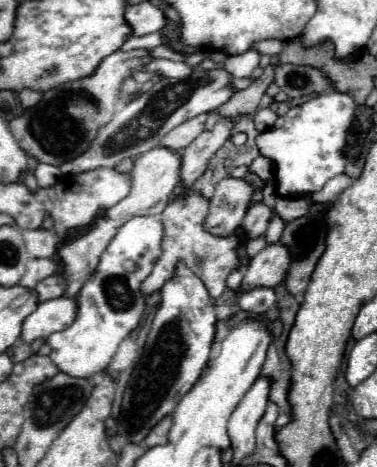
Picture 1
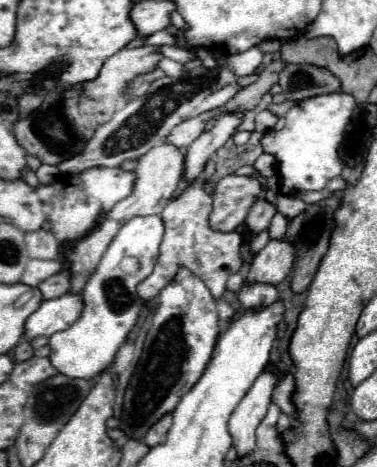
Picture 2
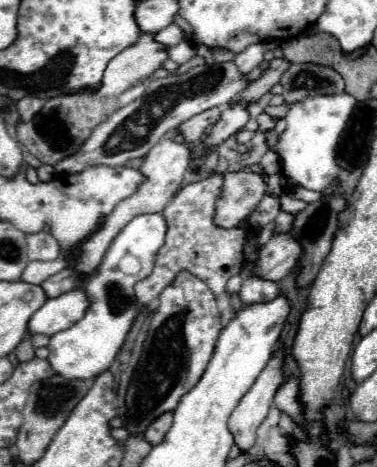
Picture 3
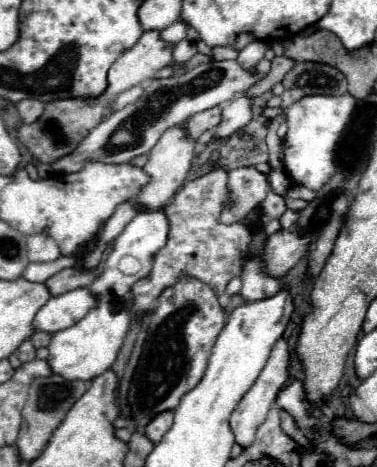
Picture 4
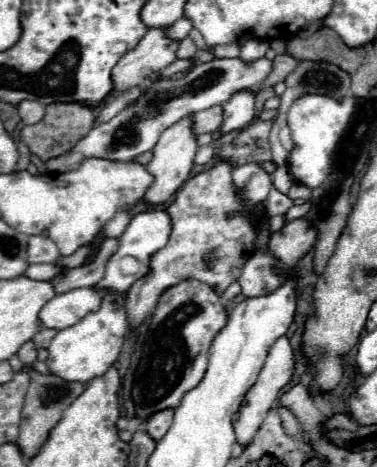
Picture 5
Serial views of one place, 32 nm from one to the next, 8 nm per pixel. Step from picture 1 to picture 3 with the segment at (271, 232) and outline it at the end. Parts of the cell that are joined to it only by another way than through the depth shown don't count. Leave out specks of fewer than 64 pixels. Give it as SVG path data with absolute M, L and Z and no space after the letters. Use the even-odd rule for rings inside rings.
M280 212L280 214L274 218L274 224L276 224L274 232L276 232L276 234L286 234L286 232L288 232L288 228L292 226L292 220L294 220L294 216L292 216L292 214Z

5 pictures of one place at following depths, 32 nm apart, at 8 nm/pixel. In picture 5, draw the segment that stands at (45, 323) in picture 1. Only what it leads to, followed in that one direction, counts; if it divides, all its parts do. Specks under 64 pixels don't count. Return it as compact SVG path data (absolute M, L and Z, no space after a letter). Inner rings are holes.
M76 288L72 292L64 292L54 296L44 308L40 310L40 326L52 330L64 330L72 324L80 322L88 312L100 308L104 292L96 292L94 288Z

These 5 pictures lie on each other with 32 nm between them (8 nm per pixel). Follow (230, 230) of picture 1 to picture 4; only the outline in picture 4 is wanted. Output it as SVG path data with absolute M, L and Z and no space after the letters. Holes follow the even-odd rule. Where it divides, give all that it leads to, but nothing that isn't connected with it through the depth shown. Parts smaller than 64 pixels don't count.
M252 166L228 172L228 202L220 210L220 222L234 224L244 220L268 194L266 176Z

